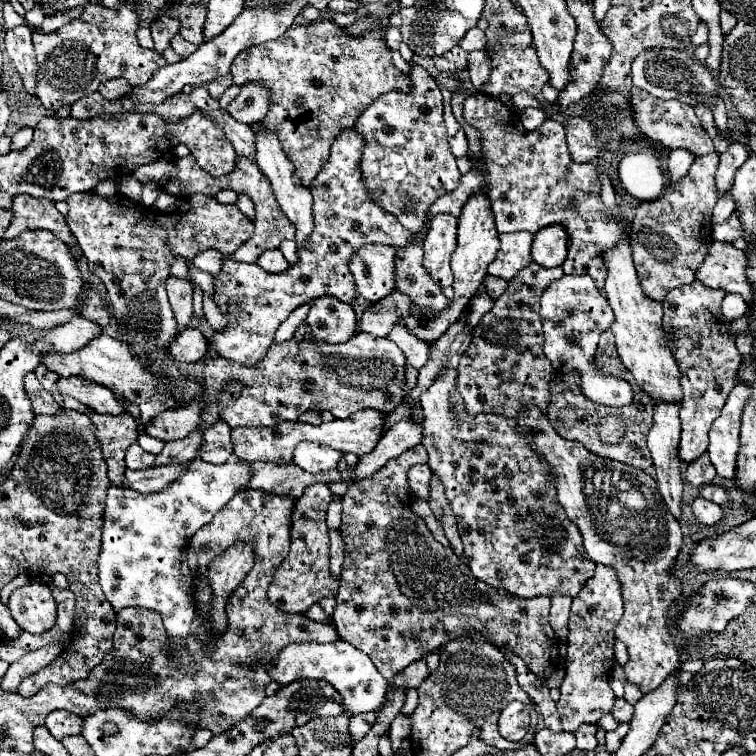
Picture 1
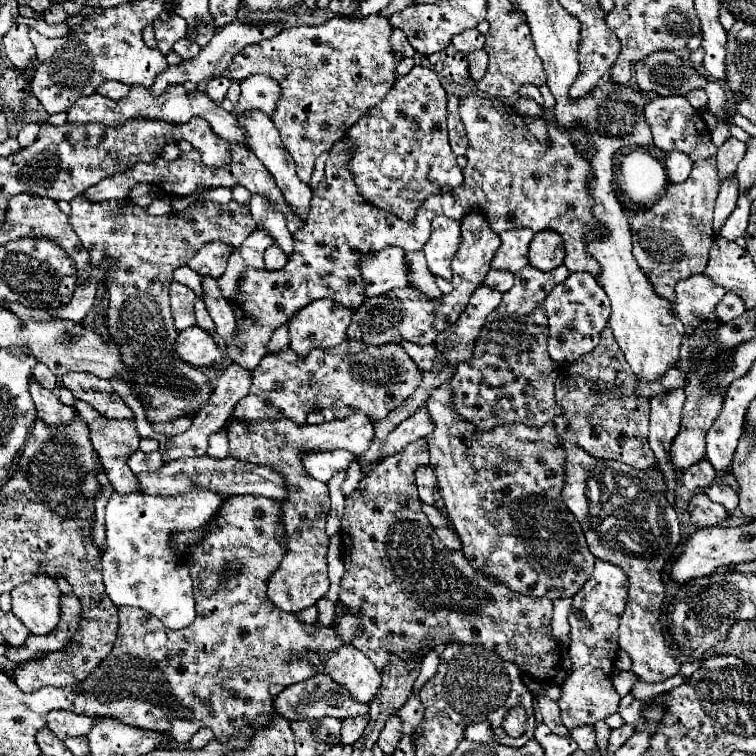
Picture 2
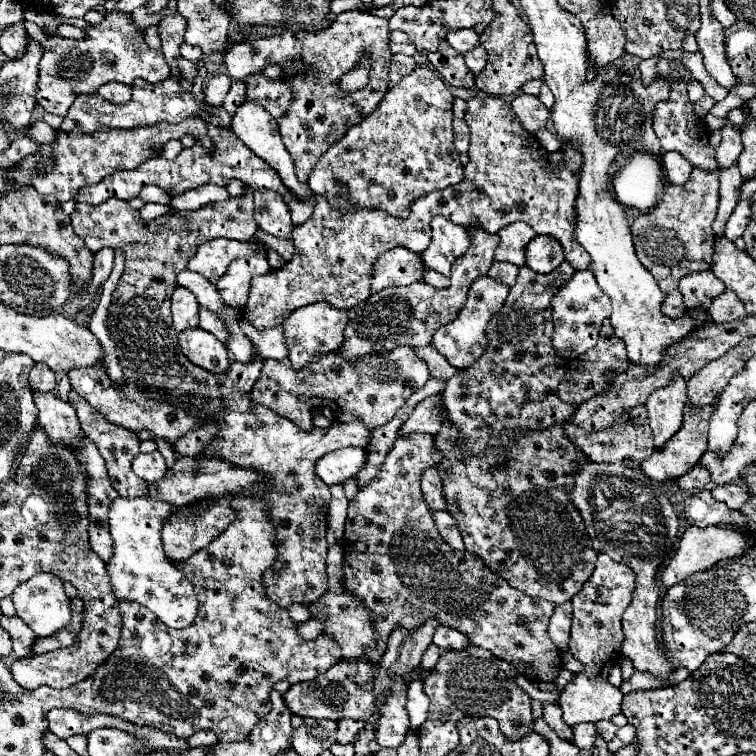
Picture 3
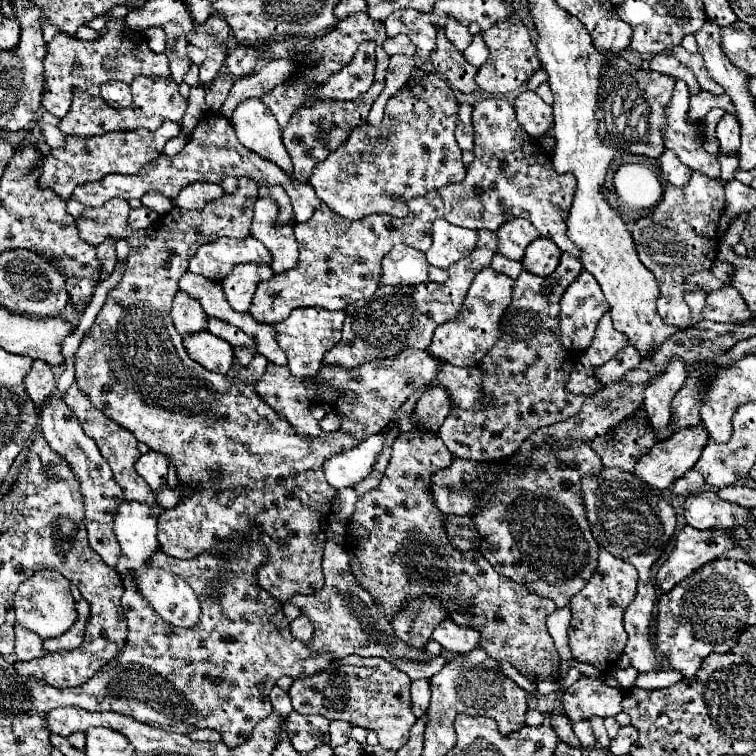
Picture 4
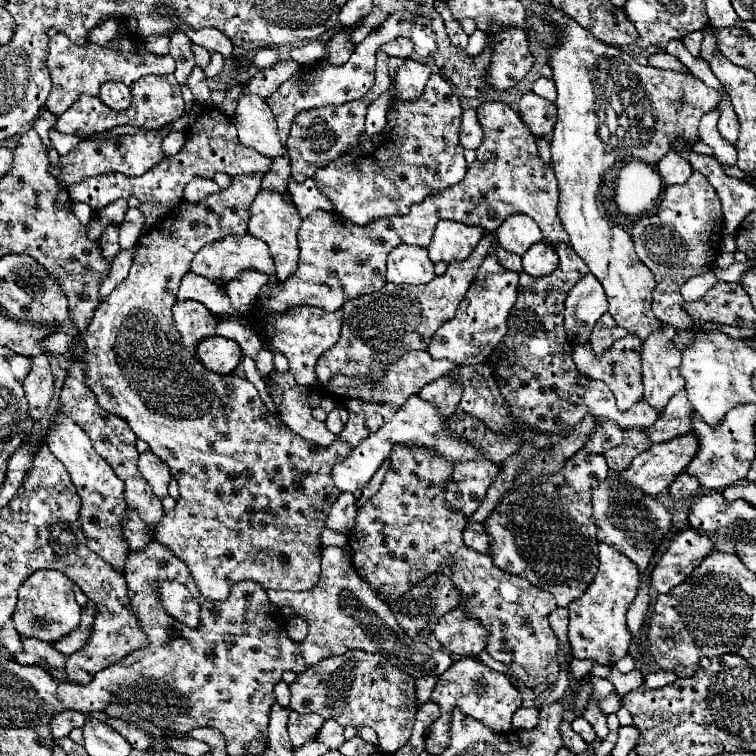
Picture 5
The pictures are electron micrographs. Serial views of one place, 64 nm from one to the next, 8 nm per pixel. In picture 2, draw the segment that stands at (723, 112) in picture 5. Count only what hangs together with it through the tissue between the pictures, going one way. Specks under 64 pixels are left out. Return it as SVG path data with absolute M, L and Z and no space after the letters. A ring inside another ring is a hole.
M730 138L728 142L724 142L718 148L718 154L716 154L718 178L726 180L726 176L732 176L736 172L738 162L744 158L744 154L746 154L746 144L744 142L740 142L736 138Z

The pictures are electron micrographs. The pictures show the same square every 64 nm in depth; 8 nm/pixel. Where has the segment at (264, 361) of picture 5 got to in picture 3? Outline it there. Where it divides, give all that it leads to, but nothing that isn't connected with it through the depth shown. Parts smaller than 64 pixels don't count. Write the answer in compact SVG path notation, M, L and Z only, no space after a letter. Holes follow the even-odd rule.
M256 358L248 364L240 364L240 362L232 362L228 372L222 378L222 398L228 400L236 394L246 394L252 390L254 382L258 380L262 370L262 360Z

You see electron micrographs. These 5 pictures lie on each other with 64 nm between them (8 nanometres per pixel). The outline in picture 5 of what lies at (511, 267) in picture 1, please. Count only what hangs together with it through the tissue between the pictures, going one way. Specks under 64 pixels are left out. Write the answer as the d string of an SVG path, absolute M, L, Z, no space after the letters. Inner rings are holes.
M512 214L494 234L500 248L518 256L522 256L532 244L542 240L540 228L526 214Z

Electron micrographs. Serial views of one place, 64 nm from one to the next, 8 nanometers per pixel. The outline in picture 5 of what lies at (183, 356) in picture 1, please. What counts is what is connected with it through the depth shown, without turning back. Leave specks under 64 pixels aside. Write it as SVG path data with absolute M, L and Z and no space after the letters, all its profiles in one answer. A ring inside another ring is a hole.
M210 336L208 340L200 340L200 346L196 346L196 354L198 360L216 374L230 374L242 358L238 344L222 336Z

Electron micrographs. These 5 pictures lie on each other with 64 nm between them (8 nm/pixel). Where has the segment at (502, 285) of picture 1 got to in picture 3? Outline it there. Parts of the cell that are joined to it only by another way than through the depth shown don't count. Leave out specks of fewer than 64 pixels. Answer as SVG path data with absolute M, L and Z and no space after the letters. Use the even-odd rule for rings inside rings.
M494 262L492 268L488 270L488 276L494 280L500 280L502 284L514 284L516 276L518 276L518 268L514 264L508 262Z

